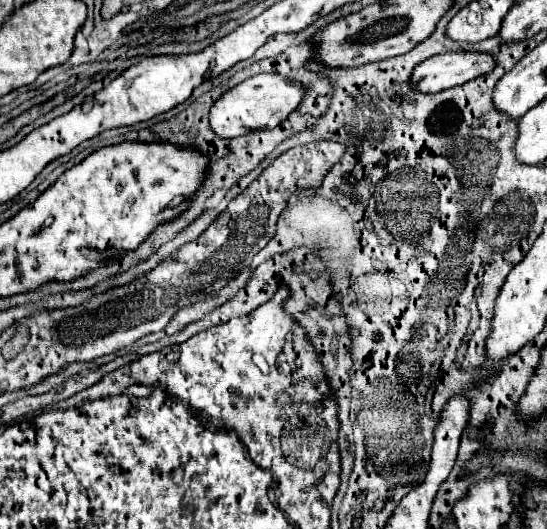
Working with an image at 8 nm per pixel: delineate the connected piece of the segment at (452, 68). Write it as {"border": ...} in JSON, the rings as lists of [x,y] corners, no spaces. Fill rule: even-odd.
{"border":[[[456,50],[430,56],[412,74],[412,84],[420,92],[440,92],[466,84],[478,76],[490,74],[496,62],[488,52]]]}

